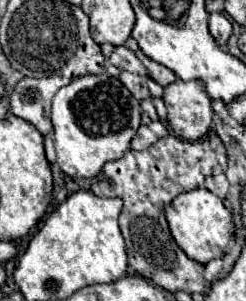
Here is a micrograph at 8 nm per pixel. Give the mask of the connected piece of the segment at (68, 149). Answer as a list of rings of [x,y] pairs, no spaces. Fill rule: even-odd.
[[[99,73],[77,77],[61,87],[53,99],[51,119],[55,129],[57,165],[61,171],[71,179],[93,179],[101,173],[105,163],[121,159],[129,149],[141,123],[141,107],[119,79]]]

